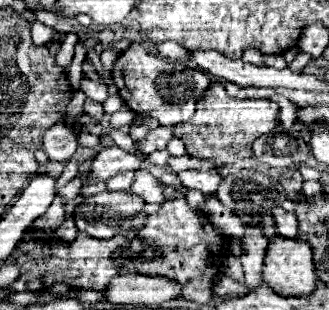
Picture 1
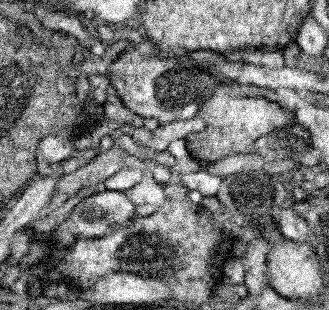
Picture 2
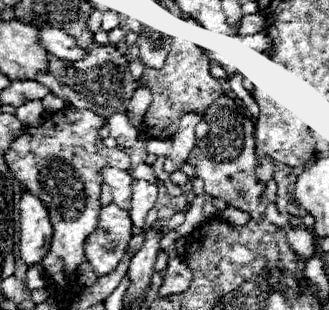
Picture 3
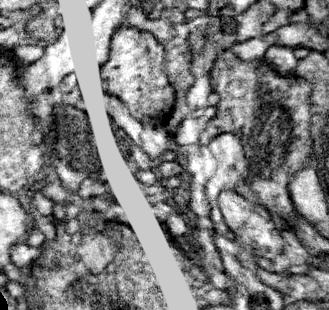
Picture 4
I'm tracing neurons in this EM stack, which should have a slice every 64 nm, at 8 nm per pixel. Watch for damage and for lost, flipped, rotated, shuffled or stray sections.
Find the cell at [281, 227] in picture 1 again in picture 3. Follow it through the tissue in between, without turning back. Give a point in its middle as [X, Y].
[63, 47]

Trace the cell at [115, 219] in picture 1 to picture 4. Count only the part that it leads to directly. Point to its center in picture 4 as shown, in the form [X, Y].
[253, 226]

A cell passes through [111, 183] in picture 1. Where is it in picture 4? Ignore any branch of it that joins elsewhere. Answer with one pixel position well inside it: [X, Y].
[200, 167]

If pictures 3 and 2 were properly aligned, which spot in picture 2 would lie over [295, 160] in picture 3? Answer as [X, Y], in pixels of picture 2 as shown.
[151, 18]

